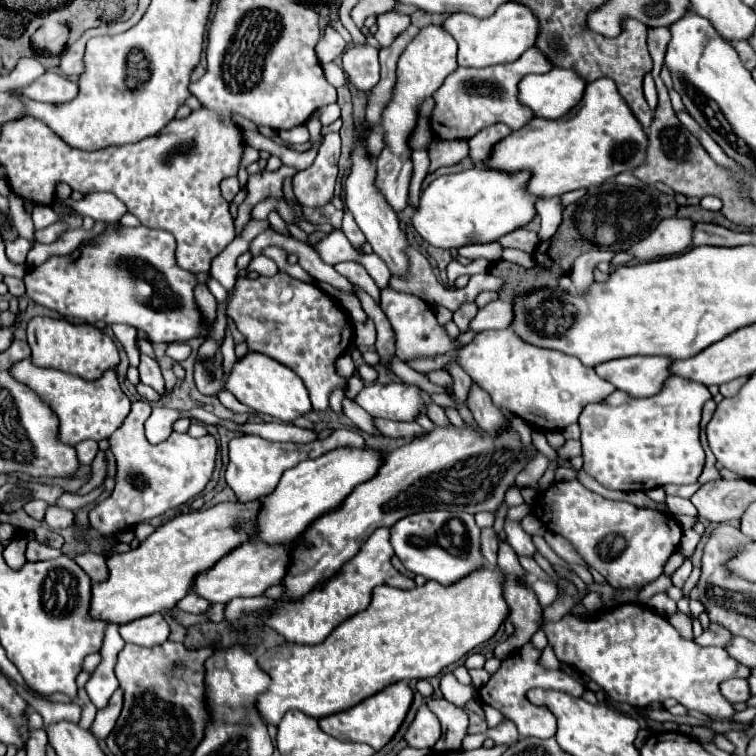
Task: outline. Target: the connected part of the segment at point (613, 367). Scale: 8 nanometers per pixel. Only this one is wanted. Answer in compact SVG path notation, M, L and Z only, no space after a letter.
M623 357L599 363L595 373L611 381L619 391L633 397L651 397L659 393L665 381L671 377L671 357Z

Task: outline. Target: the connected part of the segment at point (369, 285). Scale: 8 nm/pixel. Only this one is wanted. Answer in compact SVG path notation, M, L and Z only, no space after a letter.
M339 263L339 265L335 265L335 269L341 275L345 275L351 283L357 283L359 287L363 287L375 299L375 303L379 303L377 301L379 299L379 287L375 285L375 281L369 277L369 273L359 263Z

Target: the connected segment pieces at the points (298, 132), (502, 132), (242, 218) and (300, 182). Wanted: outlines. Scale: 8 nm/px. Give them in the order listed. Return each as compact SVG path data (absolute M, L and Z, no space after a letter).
M297 125L295 129L287 129L287 131L279 131L279 137L289 143L289 145L297 145L297 143L307 143L309 141L309 131L307 125Z
M491 125L483 131L479 131L475 137L471 137L469 143L469 157L473 163L481 163L487 161L491 157L493 147L505 139L511 133L511 129L507 125Z
M283 165L279 171L263 171L259 175L251 175L247 183L247 199L239 205L239 217L235 221L237 235L241 233L243 225L251 219L251 209L265 197L281 197L283 195L283 179L293 177L297 173L295 167Z
M327 133L311 167L293 177L293 193L301 205L323 207L333 197L337 163L341 153L339 133Z

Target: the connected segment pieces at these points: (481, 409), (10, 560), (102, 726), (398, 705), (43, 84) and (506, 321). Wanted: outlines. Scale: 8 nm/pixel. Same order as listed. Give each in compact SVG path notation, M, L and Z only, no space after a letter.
M471 385L471 393L467 399L469 411L473 413L475 421L479 423L481 429L487 429L489 433L497 433L507 425L507 419L501 415L501 411L491 403L491 397L487 391L479 389L479 385Z
M21 531L5 549L3 549L3 557L5 557L5 563L11 567L11 569L21 569L27 559L25 559L25 549L27 549L27 543L29 541L35 541L35 533L33 531Z
M117 689L117 691L113 693L113 697L111 697L107 709L97 711L97 717L95 717L93 725L91 725L91 733L93 733L95 737L105 739L105 737L111 733L111 729L115 727L115 721L117 721L117 717L119 717L121 709L123 709L123 691Z
M393 683L389 687L385 687L383 691L367 697L365 701L357 703L355 707L341 711L341 713L333 713L327 715L323 719L319 719L319 727L335 737L335 739L343 739L343 741L357 741L357 743L367 743L373 749L381 749L383 745L389 743L389 739L397 733L399 725L405 719L405 713L409 709L413 701L413 691L407 687L407 683Z
M47 71L41 75L33 85L19 89L23 95L35 99L35 101L45 101L45 103L65 103L71 101L77 93L77 81L71 81L59 73Z
M493 301L487 307L479 309L477 317L471 321L473 331L487 331L487 329L505 329L513 321L513 303Z

